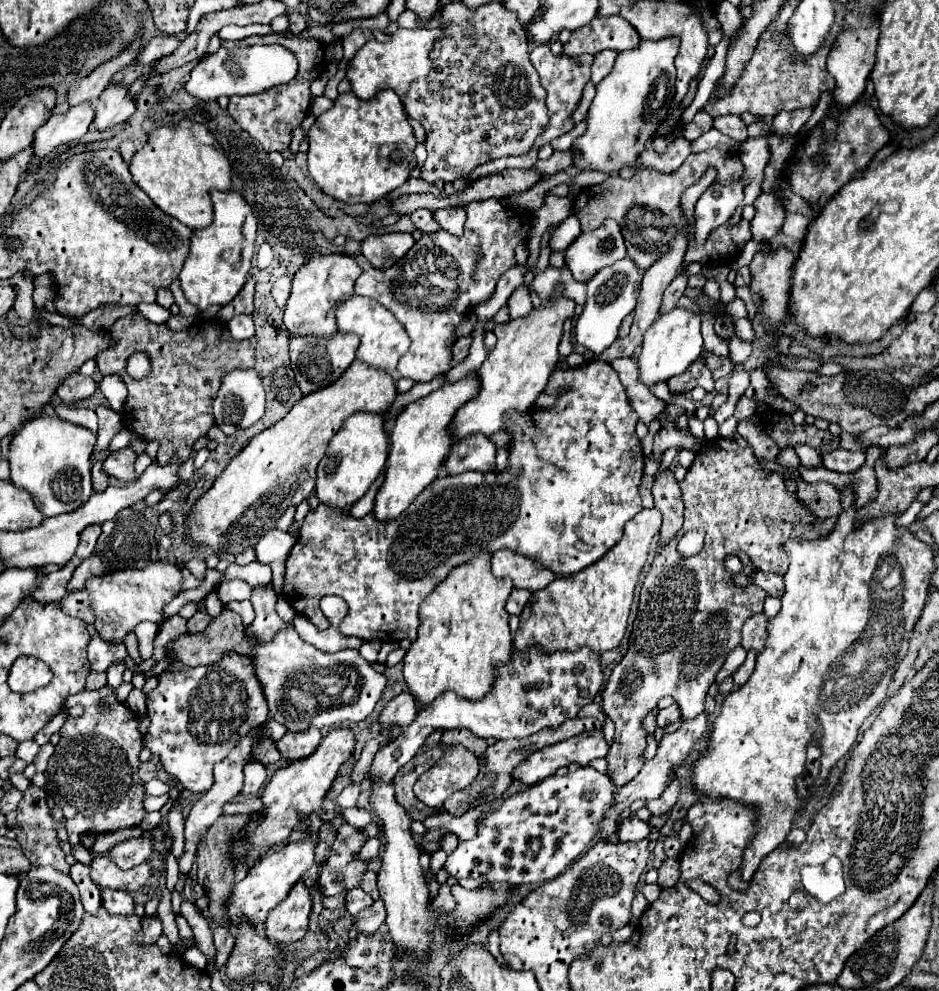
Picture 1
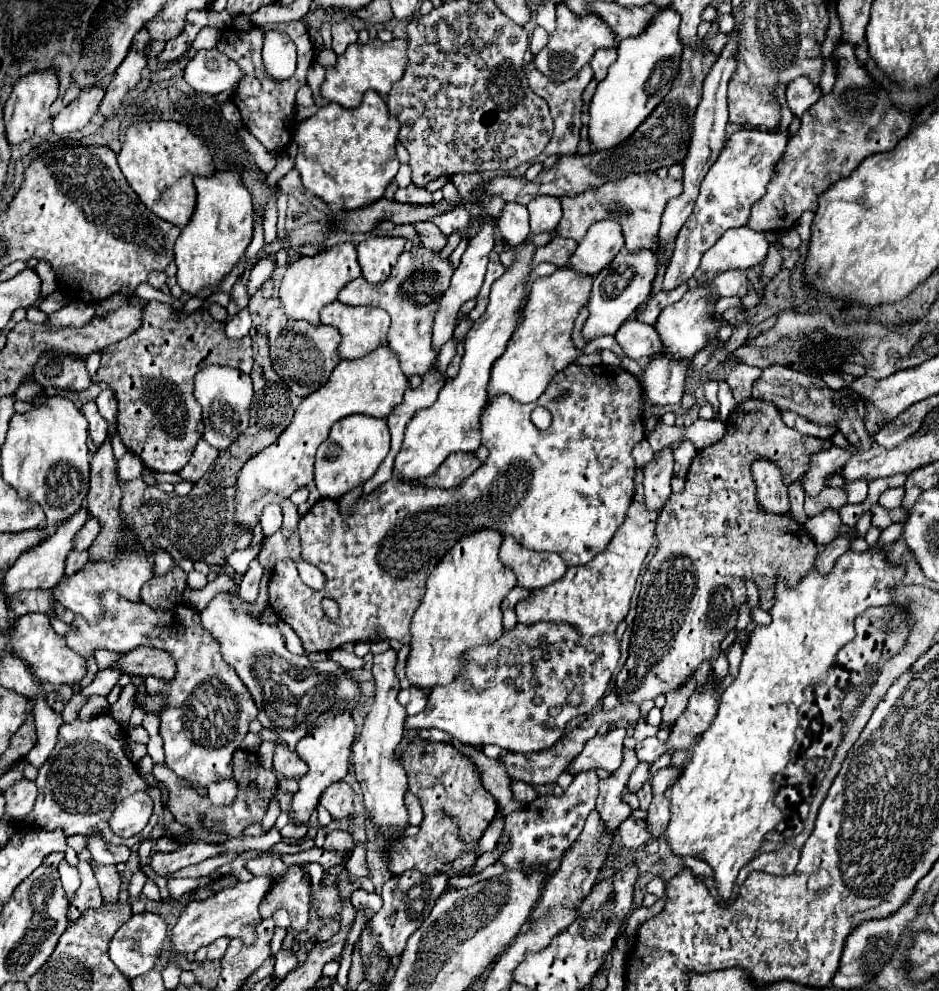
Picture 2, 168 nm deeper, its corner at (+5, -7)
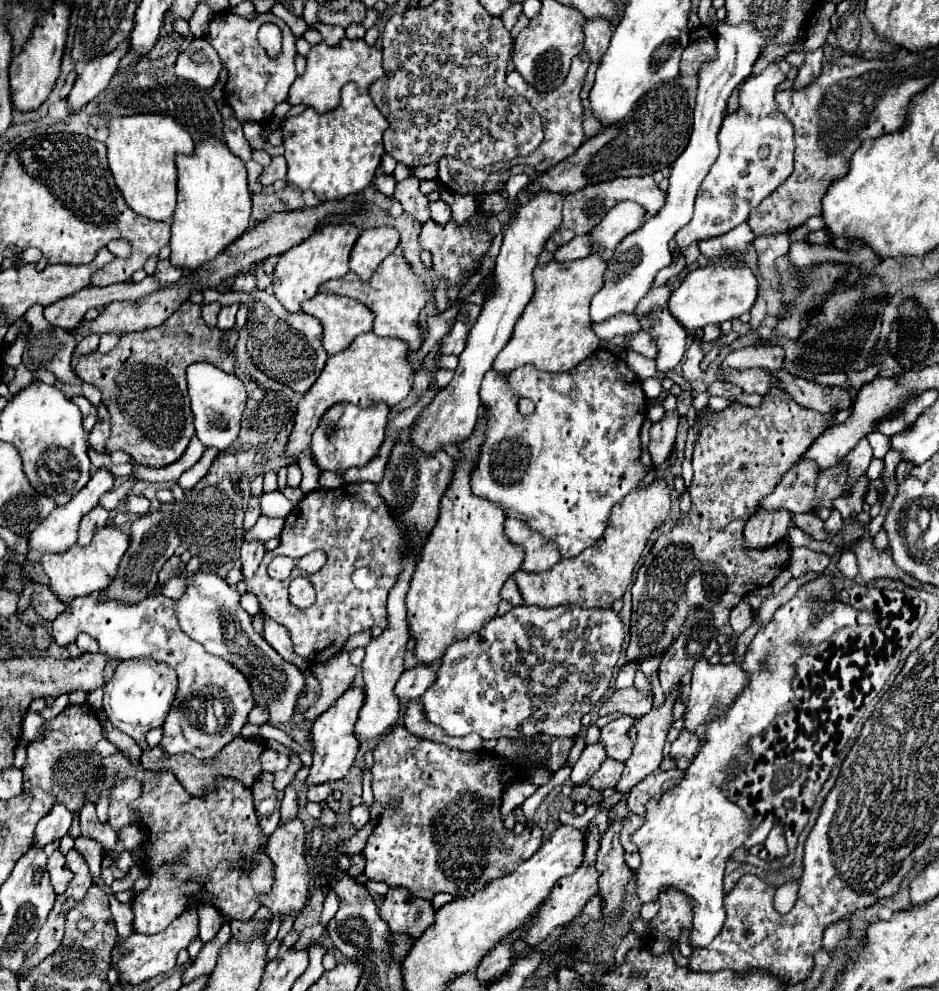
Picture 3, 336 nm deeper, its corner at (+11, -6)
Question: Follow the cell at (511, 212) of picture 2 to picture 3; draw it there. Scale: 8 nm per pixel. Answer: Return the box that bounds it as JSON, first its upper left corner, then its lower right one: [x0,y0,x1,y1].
[506,173,530,201]

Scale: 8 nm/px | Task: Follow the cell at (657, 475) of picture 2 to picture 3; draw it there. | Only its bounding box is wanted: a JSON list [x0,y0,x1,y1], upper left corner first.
[648,411,678,465]

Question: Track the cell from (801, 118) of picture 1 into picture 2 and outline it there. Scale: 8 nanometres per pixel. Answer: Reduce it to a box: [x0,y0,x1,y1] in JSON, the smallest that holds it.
[786,78,820,118]

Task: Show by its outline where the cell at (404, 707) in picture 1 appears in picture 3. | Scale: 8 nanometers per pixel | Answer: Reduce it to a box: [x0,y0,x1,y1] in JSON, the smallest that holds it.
[396,665,436,701]

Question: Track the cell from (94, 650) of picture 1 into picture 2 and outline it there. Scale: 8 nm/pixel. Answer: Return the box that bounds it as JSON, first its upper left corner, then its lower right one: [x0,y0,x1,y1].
[66,592,258,788]

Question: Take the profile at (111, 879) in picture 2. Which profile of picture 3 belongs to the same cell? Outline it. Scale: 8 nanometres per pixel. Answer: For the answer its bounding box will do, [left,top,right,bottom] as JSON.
[76,835,104,875]

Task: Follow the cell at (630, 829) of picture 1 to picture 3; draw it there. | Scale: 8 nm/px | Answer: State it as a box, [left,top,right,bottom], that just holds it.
[620,813,644,853]

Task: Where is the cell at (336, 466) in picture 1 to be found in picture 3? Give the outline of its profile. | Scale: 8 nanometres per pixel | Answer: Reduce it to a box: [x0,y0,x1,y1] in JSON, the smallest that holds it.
[310,403,390,471]

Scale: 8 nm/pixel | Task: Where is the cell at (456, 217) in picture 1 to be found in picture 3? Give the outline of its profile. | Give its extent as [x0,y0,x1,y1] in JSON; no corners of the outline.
[430,201,452,223]

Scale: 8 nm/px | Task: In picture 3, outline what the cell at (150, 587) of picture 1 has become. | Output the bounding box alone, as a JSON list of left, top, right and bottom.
[40,525,130,601]

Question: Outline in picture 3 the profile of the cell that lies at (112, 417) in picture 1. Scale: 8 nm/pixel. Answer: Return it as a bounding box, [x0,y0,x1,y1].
[72,395,96,431]

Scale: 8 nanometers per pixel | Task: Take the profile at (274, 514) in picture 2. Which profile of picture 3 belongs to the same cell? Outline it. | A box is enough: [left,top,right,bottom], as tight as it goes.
[262,491,294,517]

